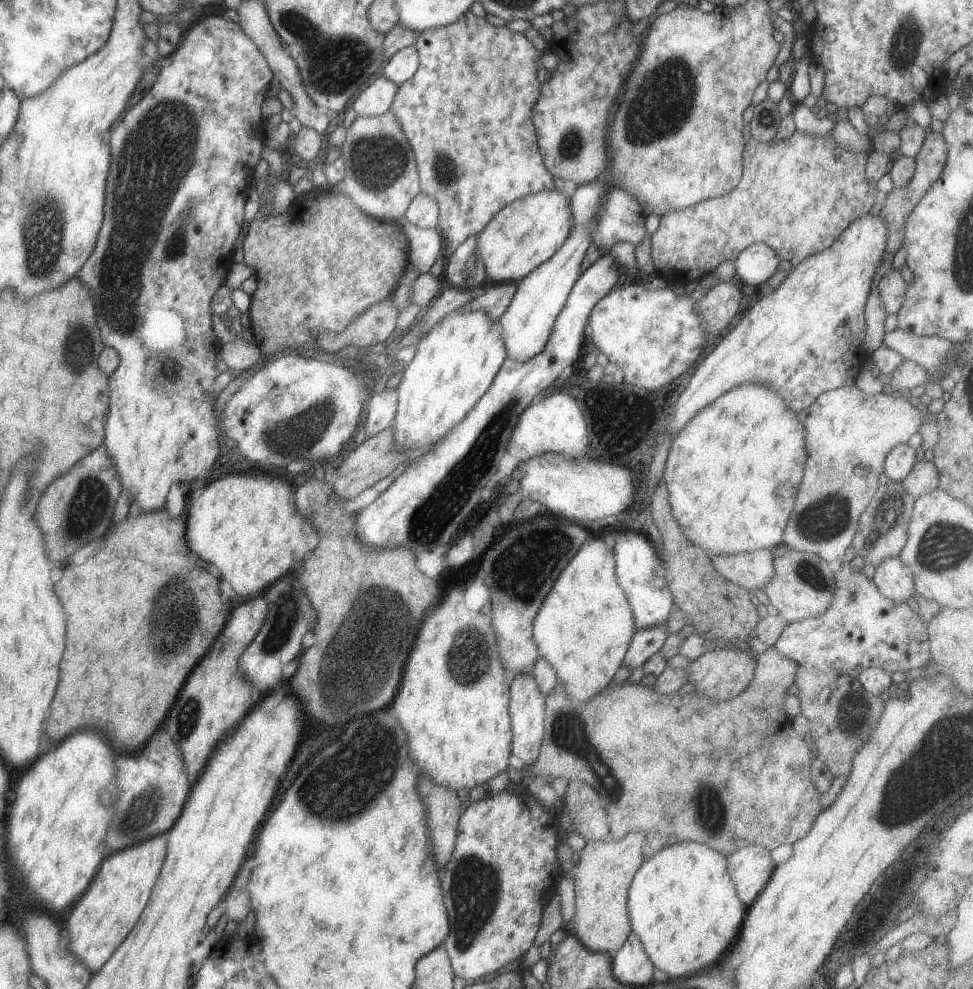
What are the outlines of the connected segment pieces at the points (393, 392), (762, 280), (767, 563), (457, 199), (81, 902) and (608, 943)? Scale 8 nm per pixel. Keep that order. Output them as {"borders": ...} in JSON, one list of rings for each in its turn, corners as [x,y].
{"borders":[[[[387,389],[373,393],[368,398],[365,420],[366,438],[378,434],[386,427],[392,426],[398,408],[399,392],[397,389]]],[[[756,243],[745,248],[734,262],[737,275],[752,286],[768,289],[768,279],[785,266],[769,244]]],[[[771,548],[710,557],[718,574],[751,592],[762,589],[774,576],[775,557]]],[[[468,12],[466,15],[458,17],[453,23],[446,26],[429,28],[423,30],[414,44],[420,52],[420,70],[408,80],[403,82],[394,97],[391,111],[398,117],[402,125],[404,134],[416,154],[418,160],[418,172],[420,172],[420,184],[422,193],[429,194],[439,206],[439,223],[438,231],[444,238],[444,242],[448,248],[462,244],[470,235],[481,233],[483,228],[492,220],[492,217],[502,210],[507,204],[521,199],[522,197],[537,192],[554,189],[553,174],[546,168],[543,163],[543,156],[538,152],[538,144],[536,144],[536,132],[532,126],[532,106],[538,98],[540,92],[540,82],[536,78],[536,72],[542,66],[541,54],[526,35],[521,32],[512,32],[510,28],[498,28],[484,17],[478,17]]],[[[158,835],[123,848],[121,851],[110,852],[100,863],[96,876],[92,878],[86,892],[73,904],[66,920],[68,926],[71,951],[93,972],[97,973],[108,962],[114,951],[121,946],[124,939],[136,926],[140,915],[148,901],[156,880],[160,878],[161,868],[168,856],[168,840],[165,835]]],[[[628,834],[610,842],[588,842],[580,851],[579,863],[571,873],[575,884],[574,935],[592,952],[614,954],[632,932],[628,907],[628,887],[644,862],[644,838]]]]}

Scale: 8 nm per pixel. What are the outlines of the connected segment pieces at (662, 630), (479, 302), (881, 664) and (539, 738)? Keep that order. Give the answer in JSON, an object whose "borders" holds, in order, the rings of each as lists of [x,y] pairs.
{"borders":[[[[666,622],[666,625],[654,625],[636,630],[623,660],[631,672],[661,650],[669,635],[667,626]]],[[[487,282],[480,290],[482,291],[479,291],[469,302],[469,309],[486,311],[488,316],[491,316],[491,319],[496,322],[510,306],[517,291],[517,284]]],[[[840,562],[837,566],[835,566],[834,570],[834,578],[835,578],[835,587],[834,587],[834,596],[831,600],[830,606],[818,616],[806,617],[801,622],[789,623],[784,627],[782,634],[777,638],[774,646],[776,650],[783,654],[786,658],[793,660],[800,667],[808,667],[814,668],[816,667],[818,670],[830,671],[834,670],[839,673],[848,673],[850,670],[863,670],[868,667],[874,667],[877,669],[884,669],[886,672],[892,673],[908,673],[912,670],[915,670],[920,667],[924,667],[928,664],[931,658],[931,646],[929,643],[929,636],[927,633],[927,624],[925,620],[916,613],[911,606],[908,605],[907,602],[897,603],[893,600],[890,600],[887,596],[884,596],[880,589],[876,586],[876,583],[873,579],[868,579],[868,577],[864,574],[864,571],[856,570],[850,567],[850,563]]],[[[532,672],[518,673],[509,684],[509,713],[513,737],[511,753],[520,757],[525,763],[532,764],[539,755],[545,737],[545,698]]]]}

